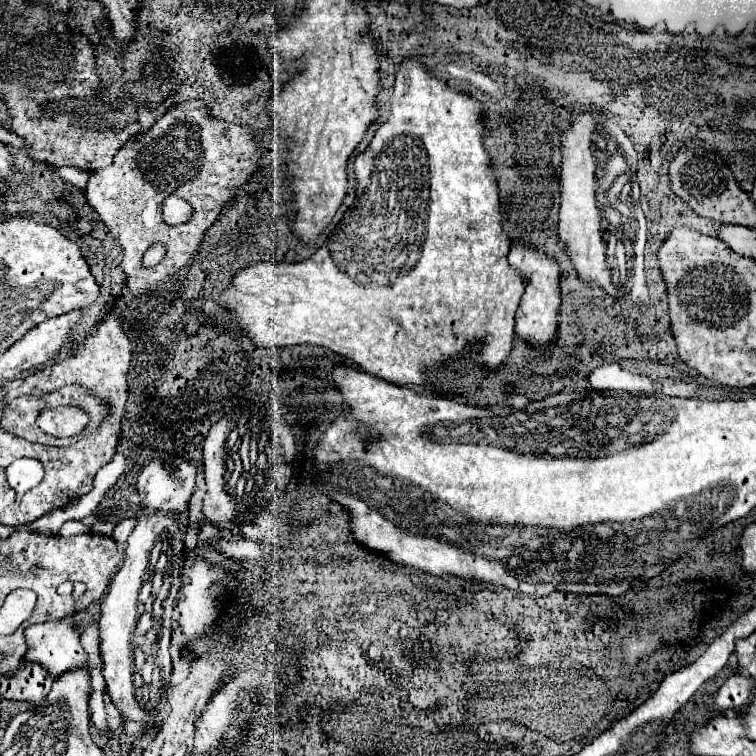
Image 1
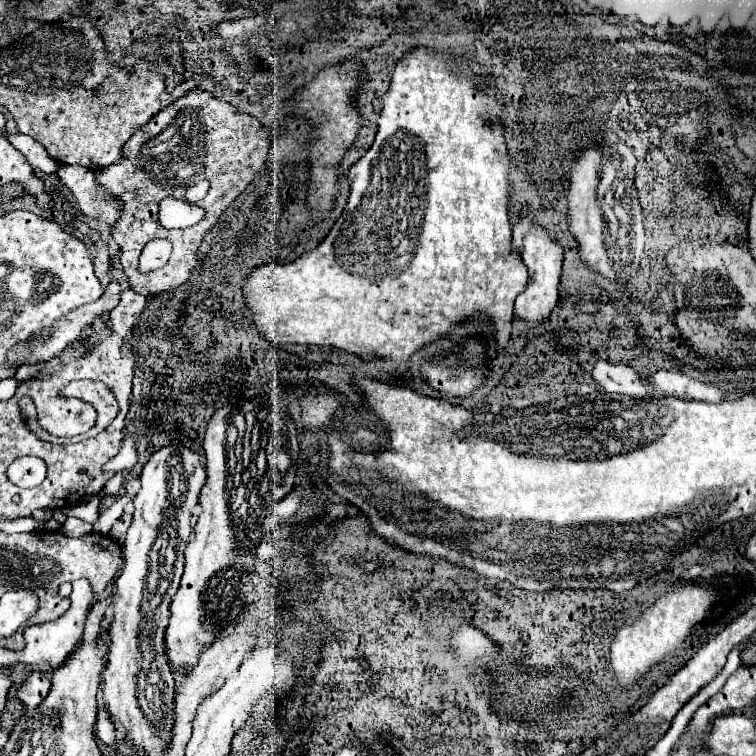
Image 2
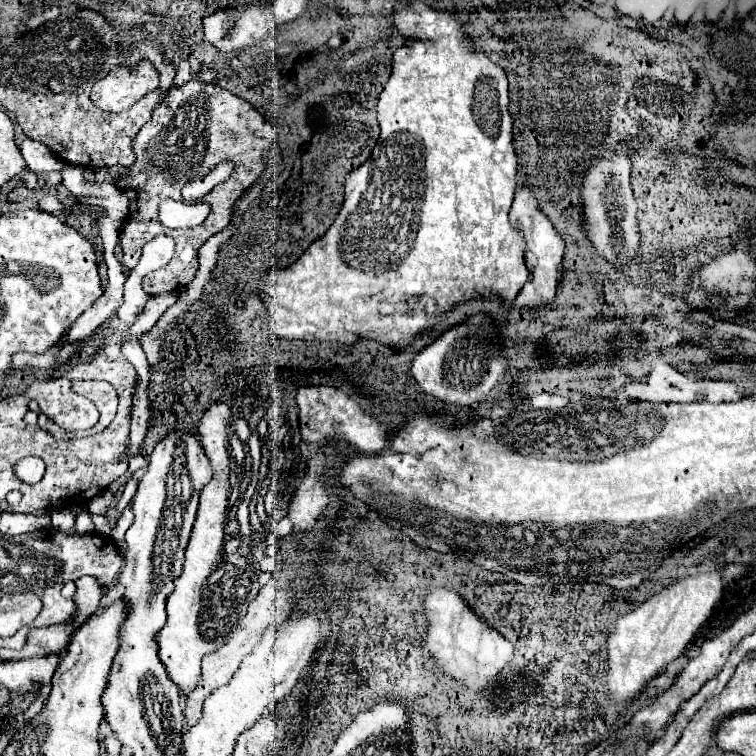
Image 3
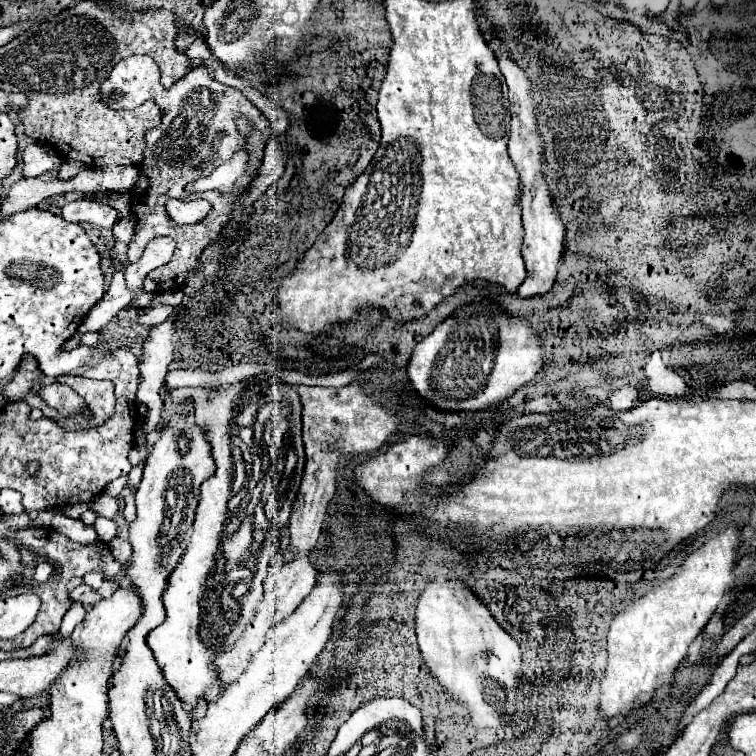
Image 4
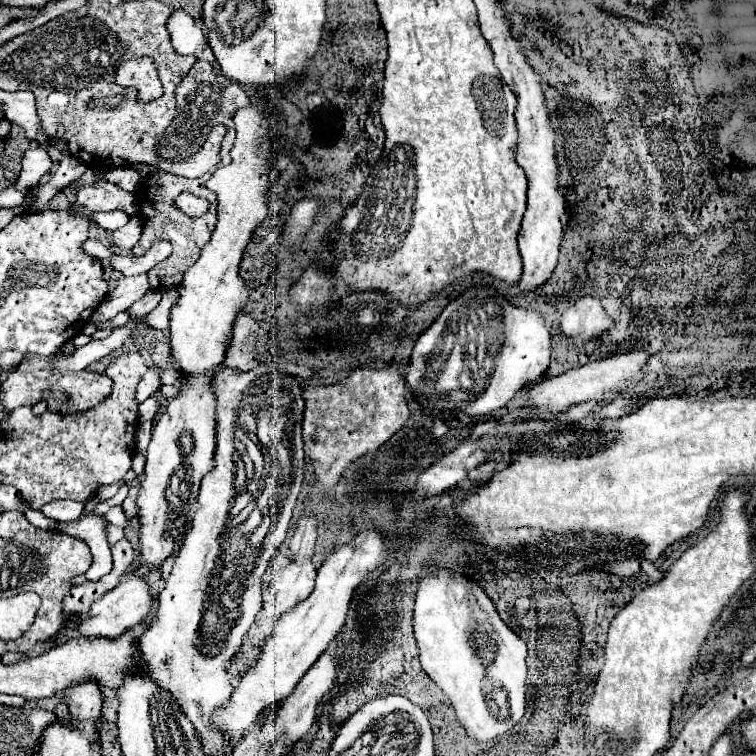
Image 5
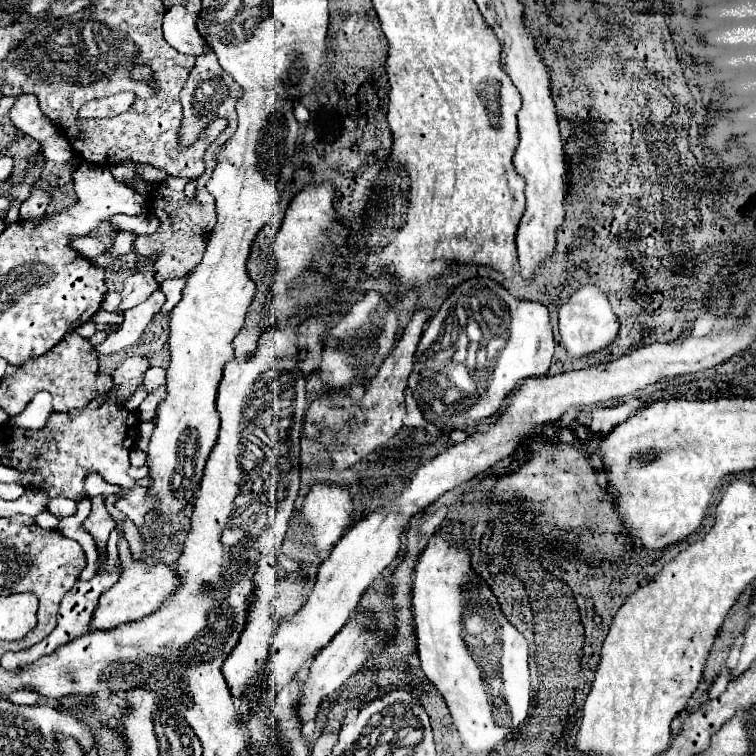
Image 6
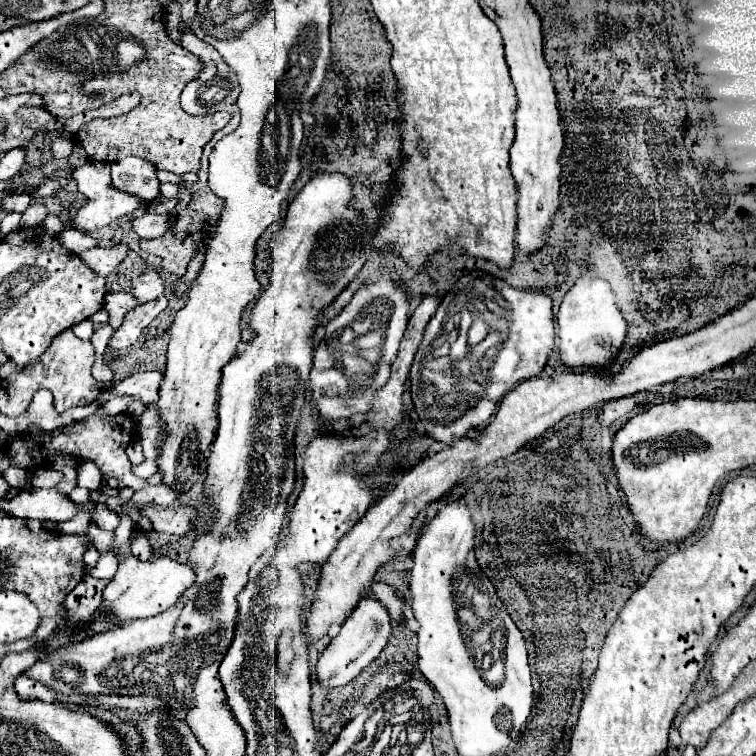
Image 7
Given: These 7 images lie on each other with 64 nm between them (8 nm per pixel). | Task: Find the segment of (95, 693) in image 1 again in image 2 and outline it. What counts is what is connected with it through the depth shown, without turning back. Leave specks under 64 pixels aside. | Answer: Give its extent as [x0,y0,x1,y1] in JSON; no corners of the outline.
[96,707,116,746]

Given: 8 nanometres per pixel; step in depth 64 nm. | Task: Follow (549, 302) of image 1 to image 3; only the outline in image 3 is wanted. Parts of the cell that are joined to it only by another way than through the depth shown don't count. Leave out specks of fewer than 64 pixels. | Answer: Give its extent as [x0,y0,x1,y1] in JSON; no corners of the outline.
[510,182,564,308]

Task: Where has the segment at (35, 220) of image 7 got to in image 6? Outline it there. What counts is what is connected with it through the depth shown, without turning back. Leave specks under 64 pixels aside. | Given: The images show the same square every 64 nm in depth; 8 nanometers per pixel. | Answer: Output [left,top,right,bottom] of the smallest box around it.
[20,190,50,220]

